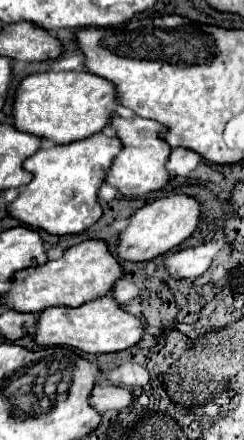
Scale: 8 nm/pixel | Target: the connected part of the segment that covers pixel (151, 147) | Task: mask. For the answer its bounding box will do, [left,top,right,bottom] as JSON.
[104,114,170,198]

